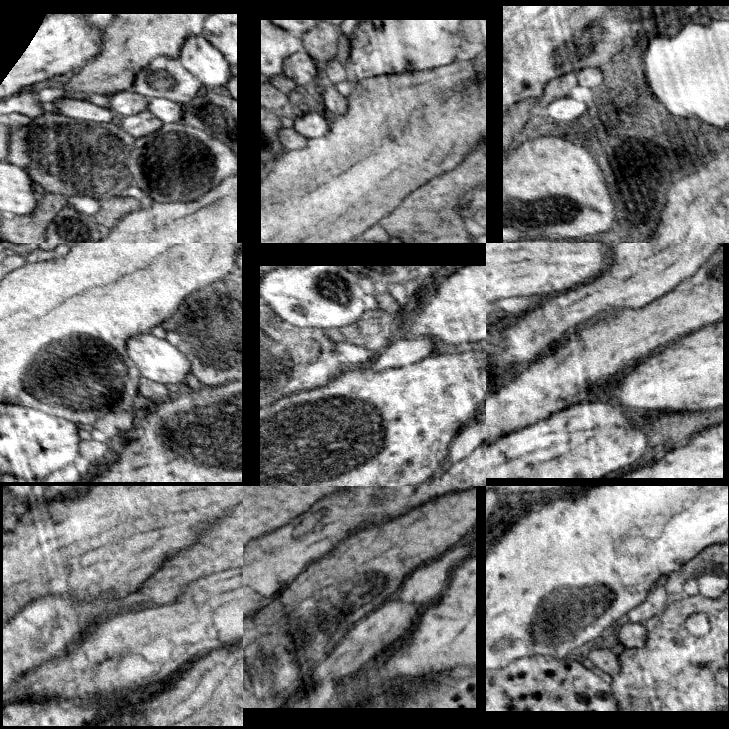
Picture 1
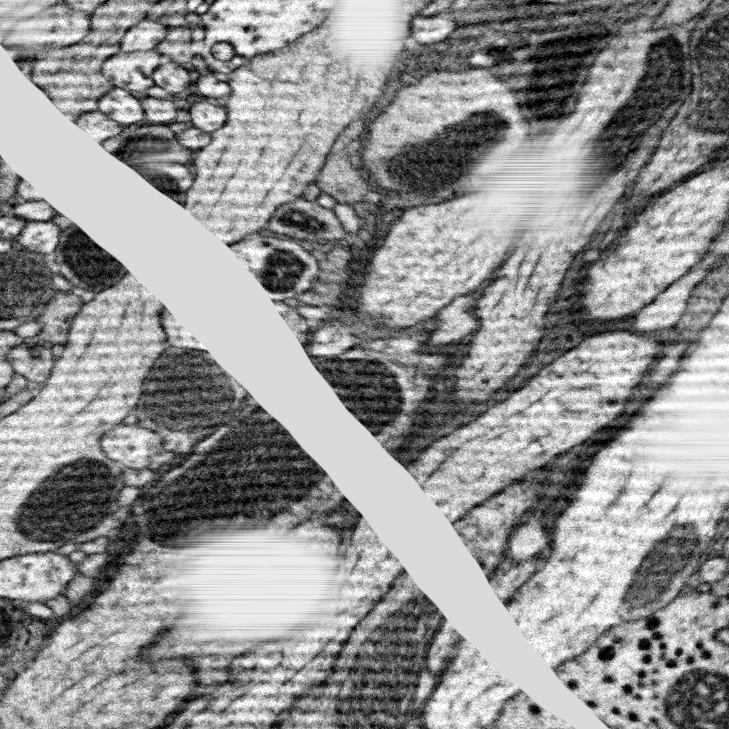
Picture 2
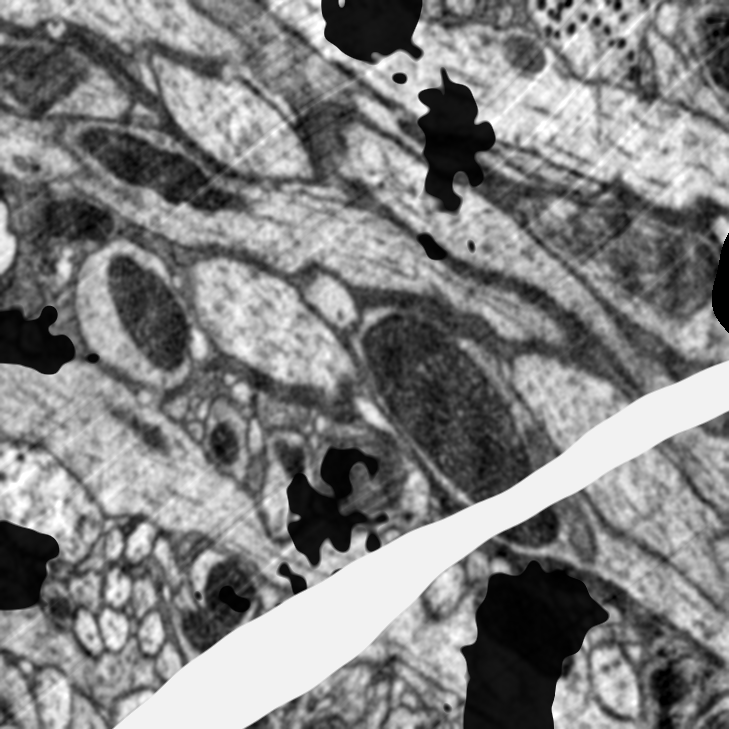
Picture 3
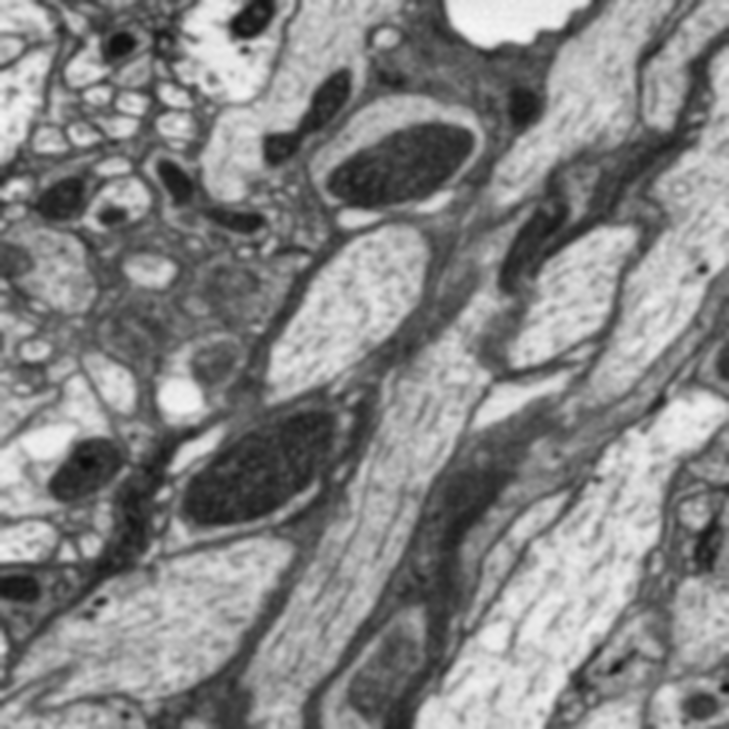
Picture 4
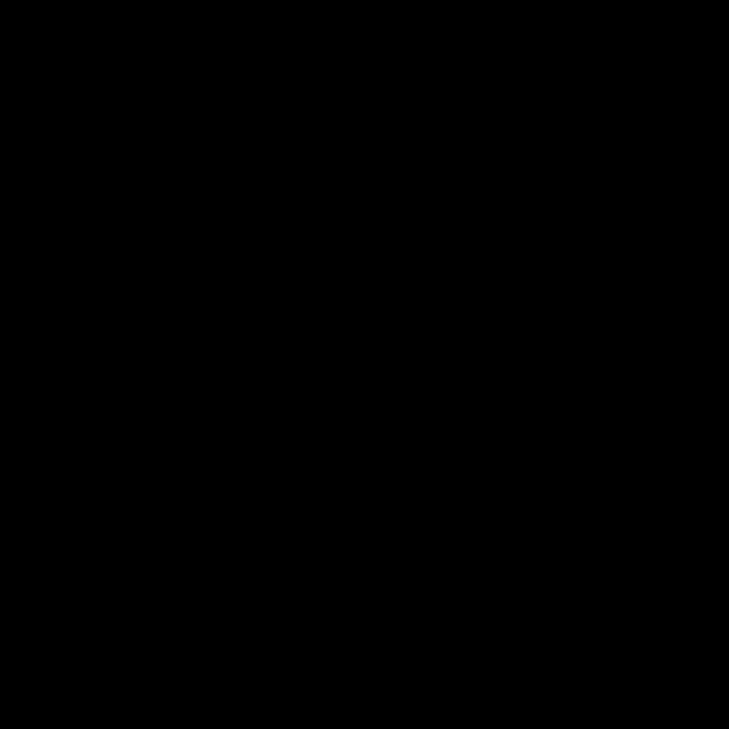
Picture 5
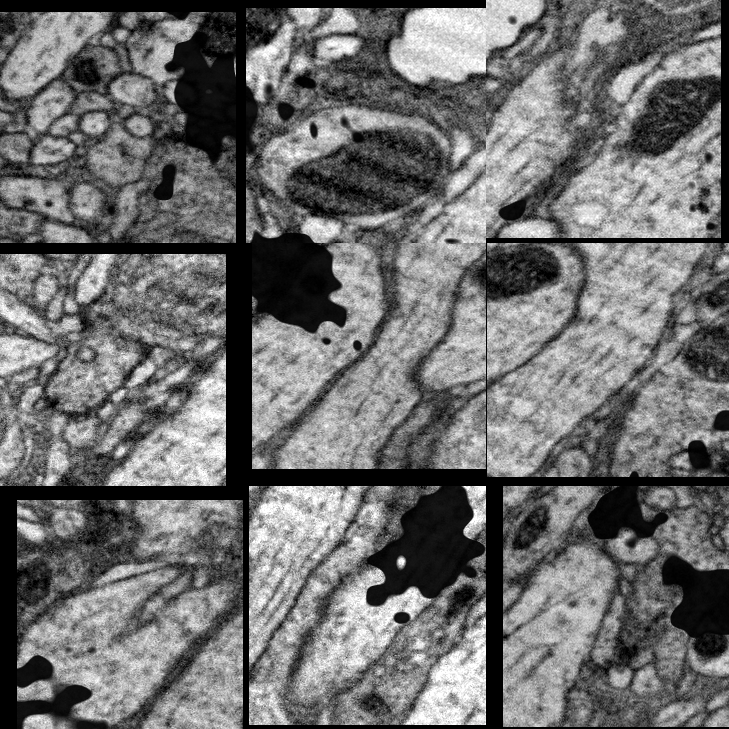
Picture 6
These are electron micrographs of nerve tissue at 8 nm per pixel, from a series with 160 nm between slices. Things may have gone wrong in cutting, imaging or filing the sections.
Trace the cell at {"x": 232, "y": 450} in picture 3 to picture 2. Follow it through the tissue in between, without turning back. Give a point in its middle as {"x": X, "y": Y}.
{"x": 306, "y": 220}

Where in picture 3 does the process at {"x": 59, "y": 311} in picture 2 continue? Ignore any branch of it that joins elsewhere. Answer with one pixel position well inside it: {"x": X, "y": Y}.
{"x": 349, "y": 684}

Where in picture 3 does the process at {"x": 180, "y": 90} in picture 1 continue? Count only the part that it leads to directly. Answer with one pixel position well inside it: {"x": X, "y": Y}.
{"x": 170, "y": 663}

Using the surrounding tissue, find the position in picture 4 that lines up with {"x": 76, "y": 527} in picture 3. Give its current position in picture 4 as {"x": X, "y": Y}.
{"x": 213, "y": 67}

